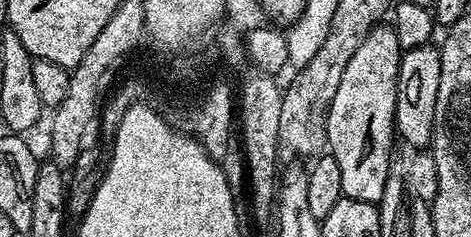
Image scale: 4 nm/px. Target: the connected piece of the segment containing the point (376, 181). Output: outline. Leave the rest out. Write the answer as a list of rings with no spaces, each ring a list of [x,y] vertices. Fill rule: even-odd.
[[[381,23],[371,29],[346,65],[346,71],[342,71],[342,83],[338,83],[328,108],[326,149],[338,159],[344,196],[371,205],[382,199],[388,173],[394,169],[392,144],[398,141],[396,92],[401,56],[398,35],[391,24]]]

